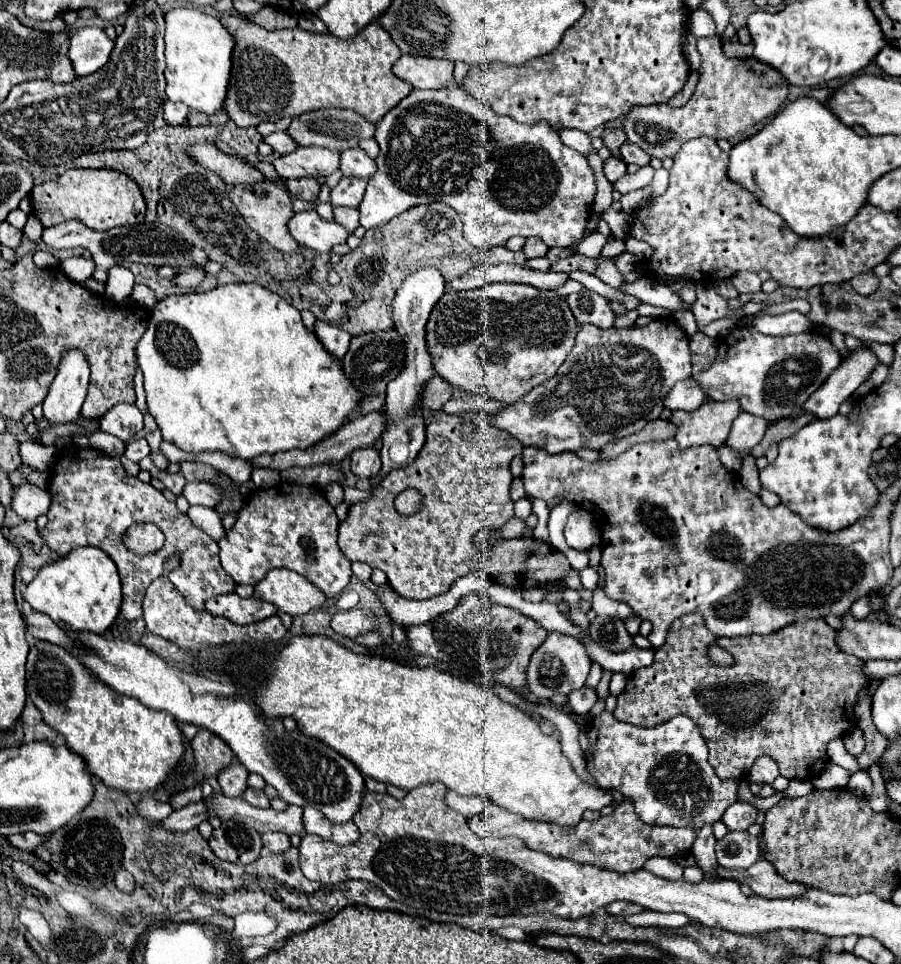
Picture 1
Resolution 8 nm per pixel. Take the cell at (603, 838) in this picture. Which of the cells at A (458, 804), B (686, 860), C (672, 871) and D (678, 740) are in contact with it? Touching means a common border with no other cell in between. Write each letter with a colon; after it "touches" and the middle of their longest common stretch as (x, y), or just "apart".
A: touches (478, 812)
B: touches (679, 851)
C: touches (654, 856)
D: touches (656, 824)

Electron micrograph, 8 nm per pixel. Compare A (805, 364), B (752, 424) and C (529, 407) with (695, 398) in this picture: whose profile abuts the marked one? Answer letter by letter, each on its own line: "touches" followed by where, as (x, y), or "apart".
A: touches (700, 388)
B: apart
C: touches (671, 389)

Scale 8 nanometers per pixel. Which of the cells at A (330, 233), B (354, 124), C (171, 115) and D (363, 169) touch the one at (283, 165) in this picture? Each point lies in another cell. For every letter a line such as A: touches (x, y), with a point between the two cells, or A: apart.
A: apart
B: touches (321, 146)
C: apart
D: touches (338, 160)

